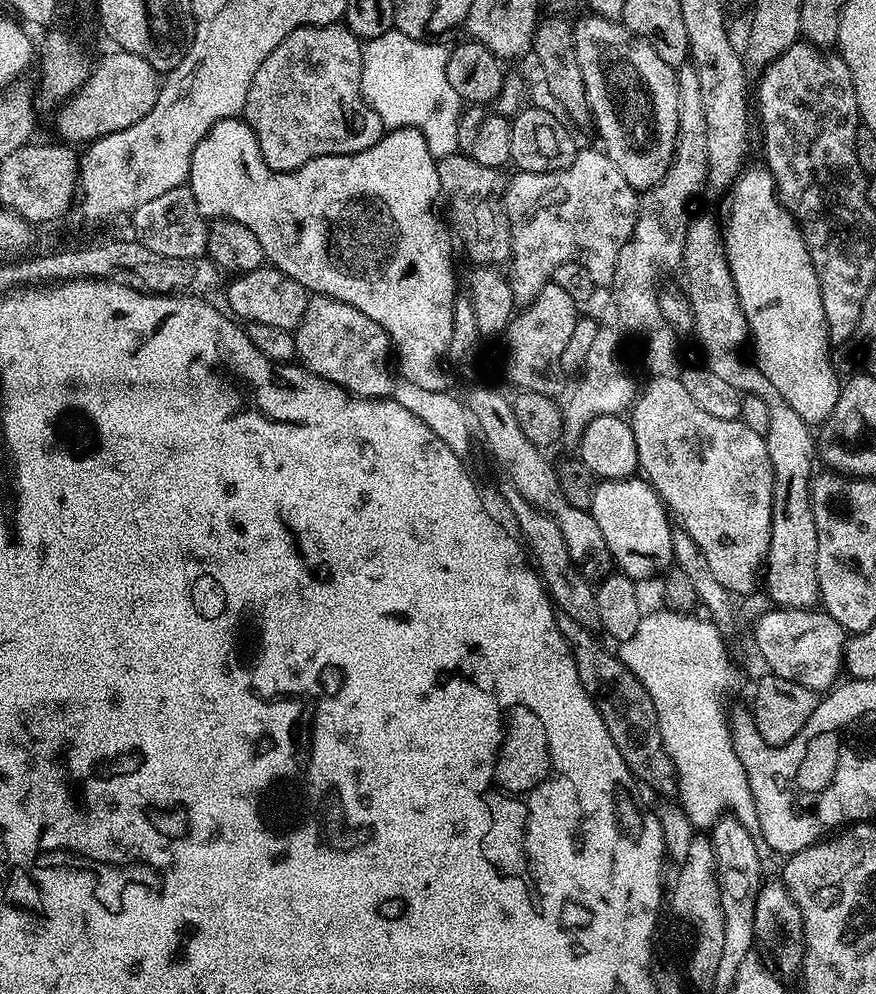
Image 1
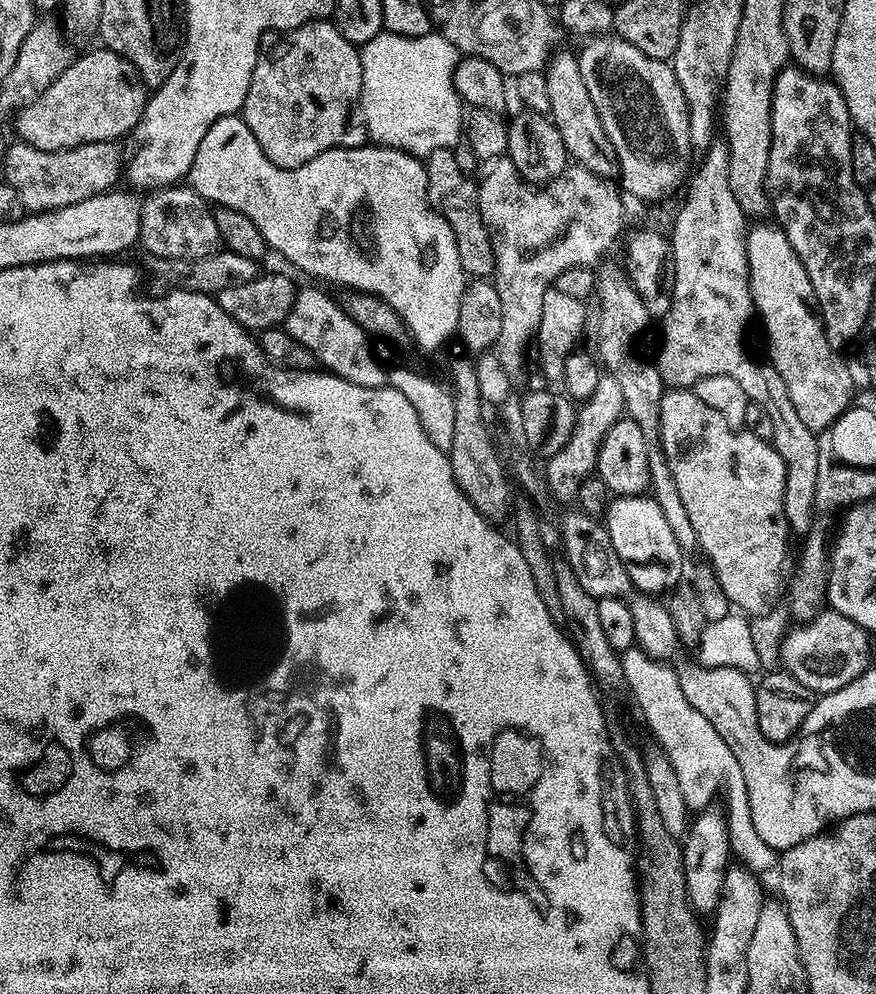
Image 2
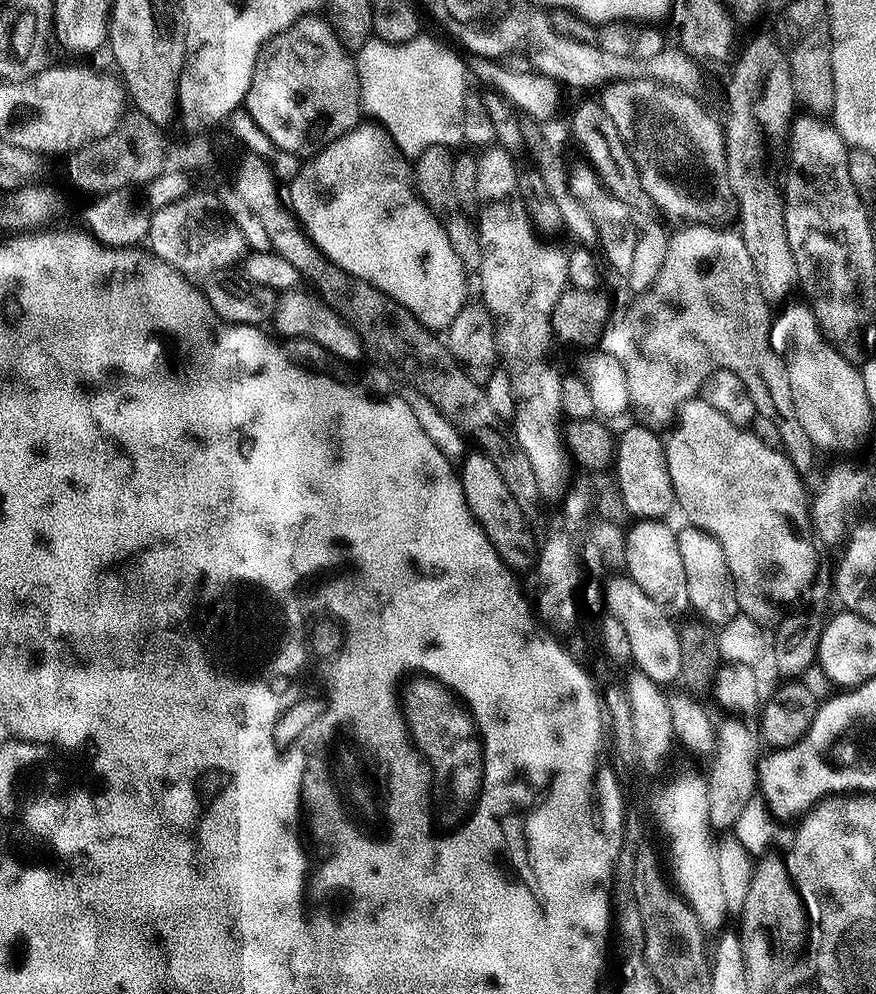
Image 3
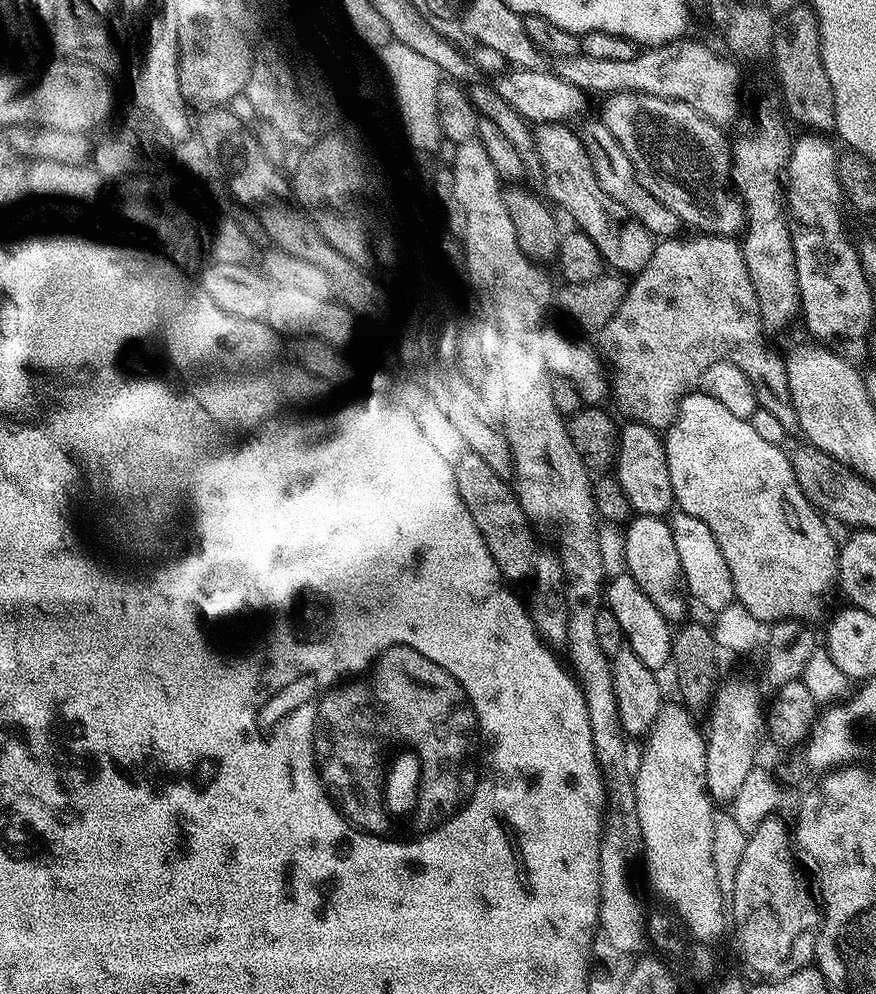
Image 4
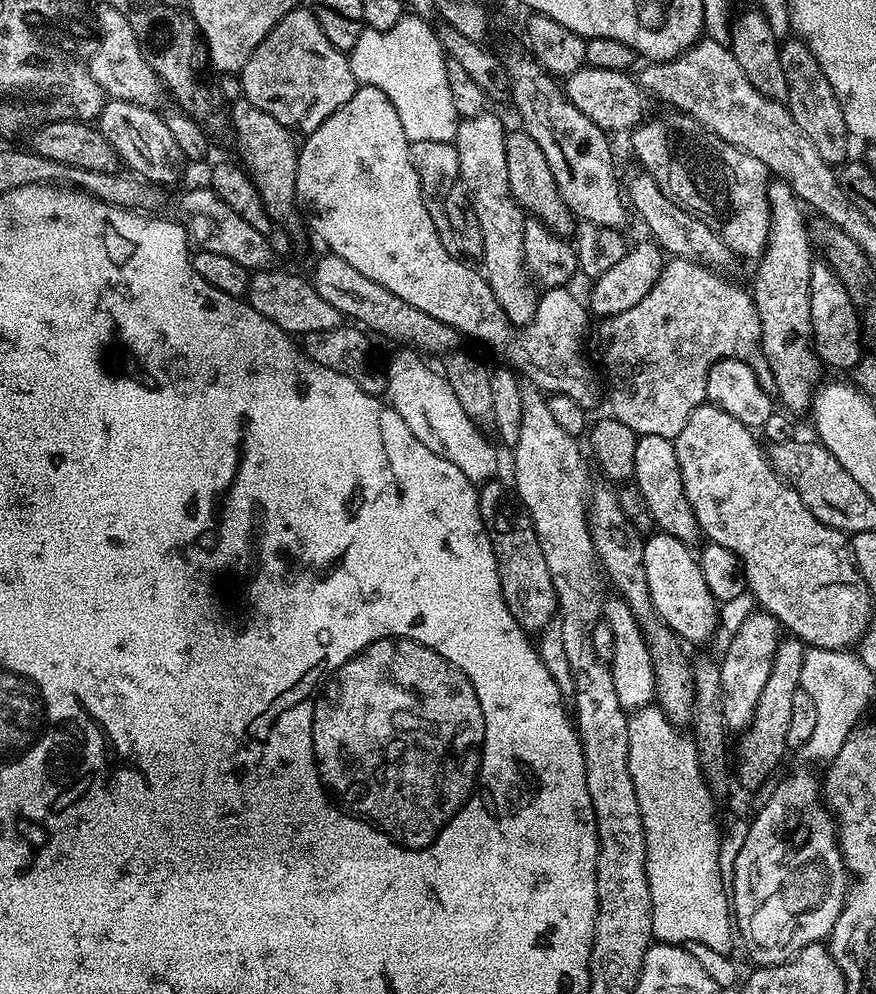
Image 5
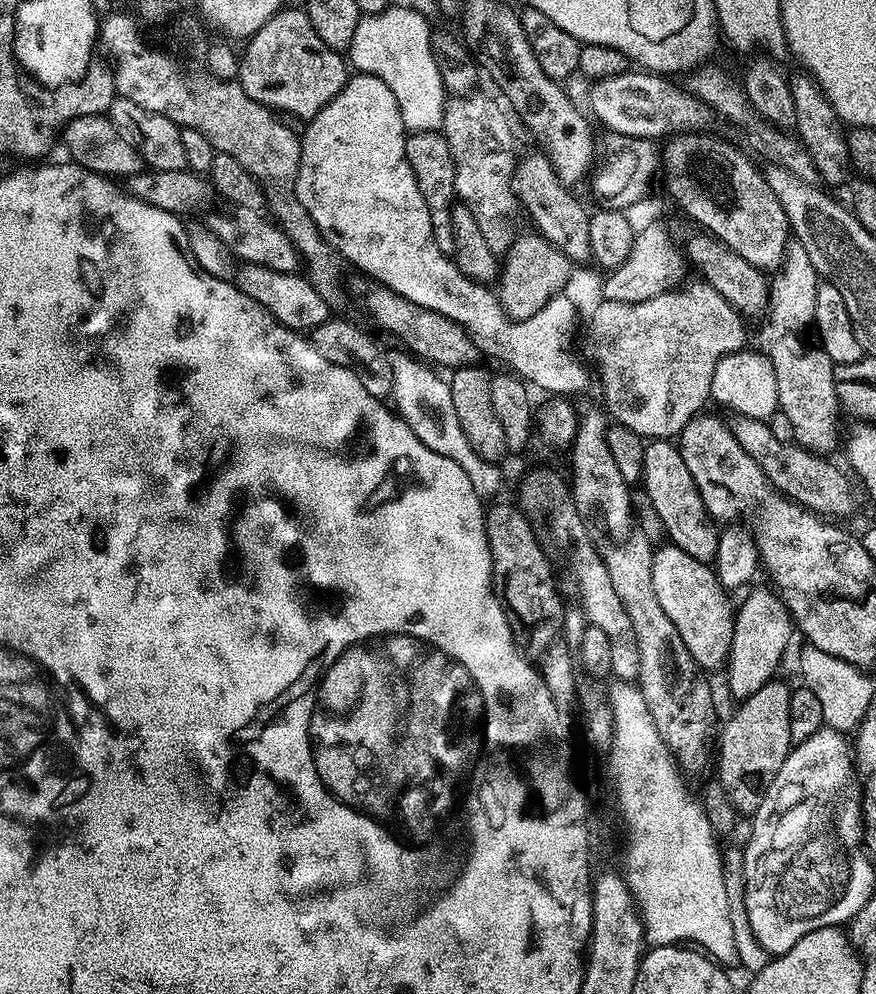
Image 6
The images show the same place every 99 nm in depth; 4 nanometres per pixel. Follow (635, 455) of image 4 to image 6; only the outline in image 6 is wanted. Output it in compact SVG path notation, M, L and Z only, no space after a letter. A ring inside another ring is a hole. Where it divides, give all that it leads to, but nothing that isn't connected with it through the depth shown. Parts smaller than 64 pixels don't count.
M652 438L645 443L642 490L650 498L654 510L658 510L658 518L662 518L662 526L671 543L686 550L690 558L715 561L720 540L717 521L706 510L679 447L671 439Z

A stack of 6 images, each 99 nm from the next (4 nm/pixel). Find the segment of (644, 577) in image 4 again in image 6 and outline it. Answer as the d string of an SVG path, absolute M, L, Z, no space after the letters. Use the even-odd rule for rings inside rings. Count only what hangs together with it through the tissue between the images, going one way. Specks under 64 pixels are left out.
M668 542L657 547L652 553L654 558L654 594L658 594L658 603L666 610L666 618L674 622L686 650L701 669L725 667L728 652L732 649L736 618L734 604L729 593L720 583L715 567L711 563L690 558L686 550L677 544Z

